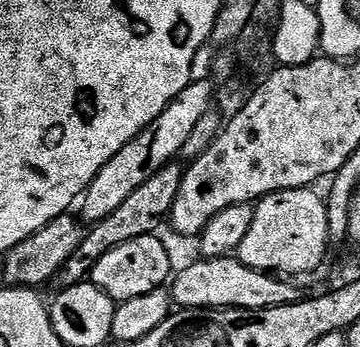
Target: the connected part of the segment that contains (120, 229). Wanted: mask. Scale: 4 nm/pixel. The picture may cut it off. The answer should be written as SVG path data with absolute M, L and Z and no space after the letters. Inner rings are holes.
M179 163L161 167L161 171L157 171L157 175L153 175L153 179L149 179L142 187L137 187L137 191L133 191L133 195L129 195L129 199L125 199L125 203L117 207L117 211L92 224L84 236L81 247L77 247L77 251L73 251L73 256L69 258L69 263L65 263L61 274L62 284L64 286L84 284L90 278L93 267L97 267L98 261L109 255L113 247L121 247L121 243L129 243L129 239L152 236L158 230L155 228L170 218L171 208L177 199L177 191L181 191L184 172L184 166L182 164L179 166Z

